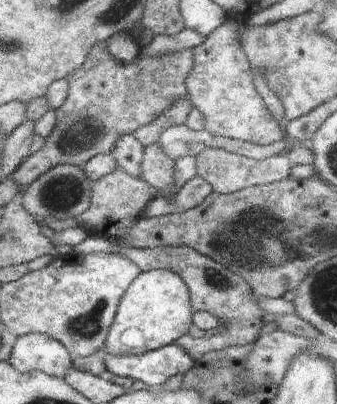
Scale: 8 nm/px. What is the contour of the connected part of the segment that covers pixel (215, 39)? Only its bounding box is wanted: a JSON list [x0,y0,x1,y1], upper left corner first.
[185,16,285,146]

